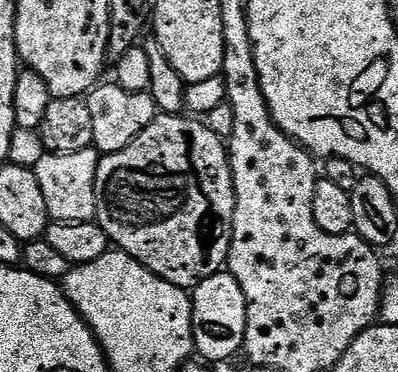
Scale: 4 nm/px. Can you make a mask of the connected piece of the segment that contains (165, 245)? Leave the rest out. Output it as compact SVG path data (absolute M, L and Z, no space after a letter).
M186 114L155 116L124 150L101 157L95 176L95 196L96 223L106 231L111 245L177 288L193 290L204 278L212 278L212 274L227 267L236 210L230 154L227 141L212 134L201 119Z

